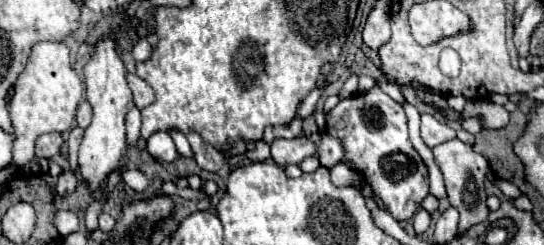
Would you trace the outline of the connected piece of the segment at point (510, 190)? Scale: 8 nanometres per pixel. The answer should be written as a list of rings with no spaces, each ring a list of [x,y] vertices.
[[[489,172],[487,174],[487,180],[491,180],[495,186],[499,186],[501,190],[503,190],[503,194],[507,196],[507,198],[511,198],[511,200],[515,200],[515,198],[519,198],[519,196],[523,196],[523,192],[515,186],[515,184],[511,184],[511,182],[505,182],[505,180],[499,180],[499,178],[495,178],[495,174],[493,172]]]

